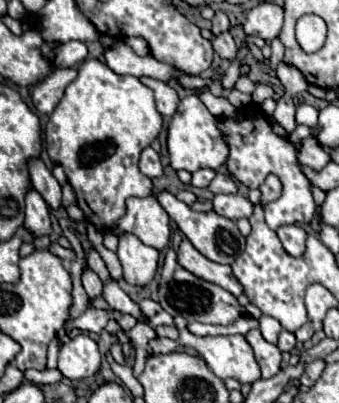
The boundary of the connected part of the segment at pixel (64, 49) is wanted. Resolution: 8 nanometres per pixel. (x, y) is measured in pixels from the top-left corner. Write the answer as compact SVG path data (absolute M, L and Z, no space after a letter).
M68 41L54 47L54 65L57 68L70 68L82 63L88 55L88 49L82 41Z

